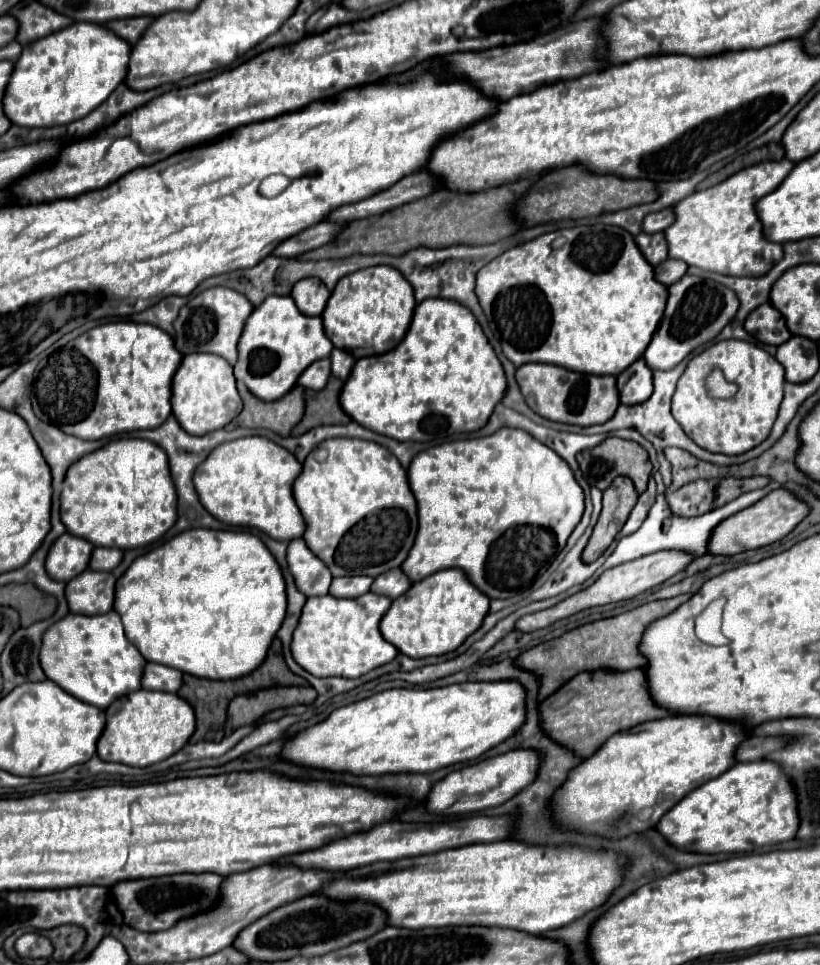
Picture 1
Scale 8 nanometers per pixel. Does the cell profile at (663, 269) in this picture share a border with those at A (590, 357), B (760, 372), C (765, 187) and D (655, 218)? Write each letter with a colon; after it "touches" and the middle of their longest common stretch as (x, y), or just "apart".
A: touches (656, 279)
B: apart
C: touches (679, 259)
D: apart

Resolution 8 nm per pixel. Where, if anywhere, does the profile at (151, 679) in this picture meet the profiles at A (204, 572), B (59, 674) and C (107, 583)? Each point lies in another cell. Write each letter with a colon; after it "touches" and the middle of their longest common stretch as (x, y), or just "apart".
A: touches (166, 665)
B: touches (142, 675)
C: apart

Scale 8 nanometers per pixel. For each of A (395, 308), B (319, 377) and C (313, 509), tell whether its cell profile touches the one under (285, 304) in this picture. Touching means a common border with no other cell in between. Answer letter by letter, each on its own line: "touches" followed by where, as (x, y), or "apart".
A: touches (325, 333)
B: touches (308, 366)
C: apart

